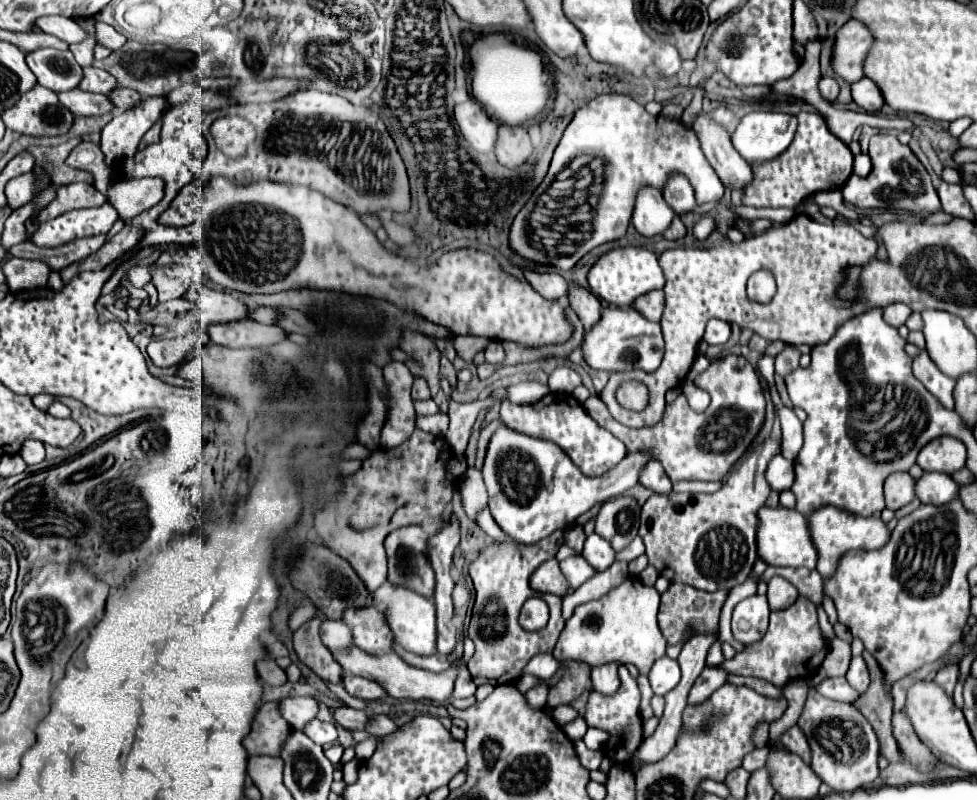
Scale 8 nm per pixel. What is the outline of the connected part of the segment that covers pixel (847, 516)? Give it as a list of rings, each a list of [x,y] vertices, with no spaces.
[[[832,506],[816,508],[816,512],[810,512],[806,520],[808,520],[812,542],[816,544],[816,552],[818,552],[816,570],[822,574],[822,578],[832,576],[832,570],[836,570],[838,558],[846,550],[876,550],[876,548],[882,548],[890,538],[890,532],[886,530],[886,524],[880,518],[876,516],[860,518],[860,516],[852,516],[850,512],[840,512],[840,508],[832,508]]]

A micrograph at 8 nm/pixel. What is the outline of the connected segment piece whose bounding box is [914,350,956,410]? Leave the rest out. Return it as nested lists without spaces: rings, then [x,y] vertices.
[[[922,350],[920,356],[914,358],[914,376],[926,386],[930,394],[934,394],[940,404],[948,410],[954,410],[954,400],[952,400],[952,390],[954,390],[954,380],[944,376],[938,366],[930,360],[926,350]]]

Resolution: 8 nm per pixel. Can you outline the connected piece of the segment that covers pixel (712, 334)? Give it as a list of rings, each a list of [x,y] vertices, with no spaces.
[[[710,320],[706,324],[704,340],[708,344],[724,344],[730,338],[730,324],[724,320]]]

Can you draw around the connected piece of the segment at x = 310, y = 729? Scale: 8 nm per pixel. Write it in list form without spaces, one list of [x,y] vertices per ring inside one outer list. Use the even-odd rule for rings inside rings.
[[[316,718],[304,726],[304,734],[310,736],[320,746],[328,746],[328,744],[334,744],[338,740],[336,726],[332,722],[322,722]]]

